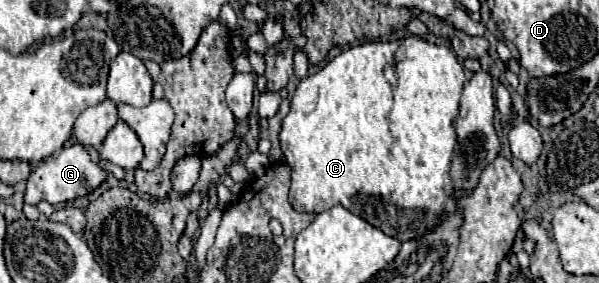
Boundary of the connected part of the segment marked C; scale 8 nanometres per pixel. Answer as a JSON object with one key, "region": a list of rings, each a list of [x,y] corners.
{"region":[[[407,36],[407,38],[392,41],[369,41],[367,44],[349,48],[335,56],[323,70],[319,70],[313,76],[307,76],[299,82],[293,98],[291,98],[291,110],[283,120],[281,128],[281,150],[285,154],[287,164],[291,166],[291,190],[289,190],[289,202],[297,212],[307,214],[319,214],[335,204],[345,206],[349,212],[365,218],[369,224],[381,228],[385,234],[399,238],[401,242],[409,238],[423,236],[427,230],[431,230],[439,220],[441,212],[455,210],[455,198],[453,198],[453,186],[449,182],[449,164],[455,148],[455,120],[459,114],[459,98],[465,84],[465,72],[463,66],[457,62],[455,54],[447,46],[429,44],[427,40],[419,36]]]}

